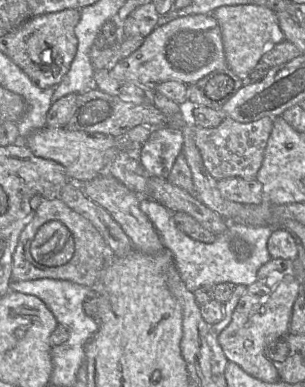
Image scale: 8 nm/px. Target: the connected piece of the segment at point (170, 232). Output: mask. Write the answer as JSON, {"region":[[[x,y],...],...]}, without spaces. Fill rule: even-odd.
{"region":[[[141,197],[140,209],[153,224],[164,248],[171,253],[181,280],[191,292],[203,285],[215,286],[220,283],[249,286],[257,281],[259,268],[271,259],[267,242],[275,227],[252,226],[227,220],[230,222],[227,229],[222,234],[217,235],[214,242],[203,243],[180,231],[175,225],[173,212],[161,203],[149,197]],[[234,238],[241,238],[250,246],[250,255],[243,261],[238,261],[231,249],[231,241]]]}

